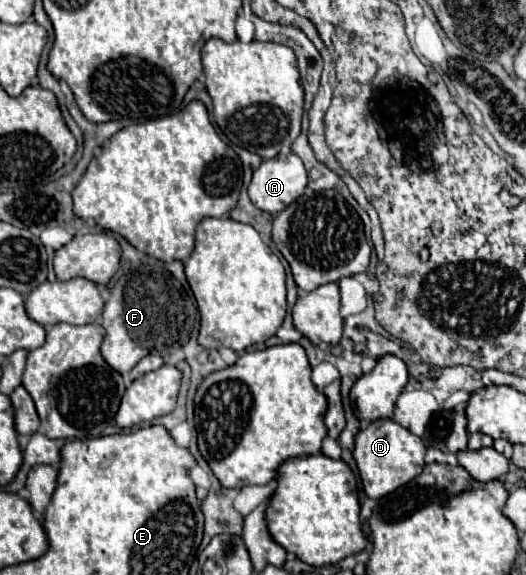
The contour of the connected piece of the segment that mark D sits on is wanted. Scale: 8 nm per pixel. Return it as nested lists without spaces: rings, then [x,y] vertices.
[[[379,419],[379,421],[373,421],[367,429],[357,433],[353,457],[357,461],[365,493],[373,499],[379,499],[393,493],[401,485],[409,483],[423,471],[425,443],[421,441],[421,437],[409,433],[393,419]]]

